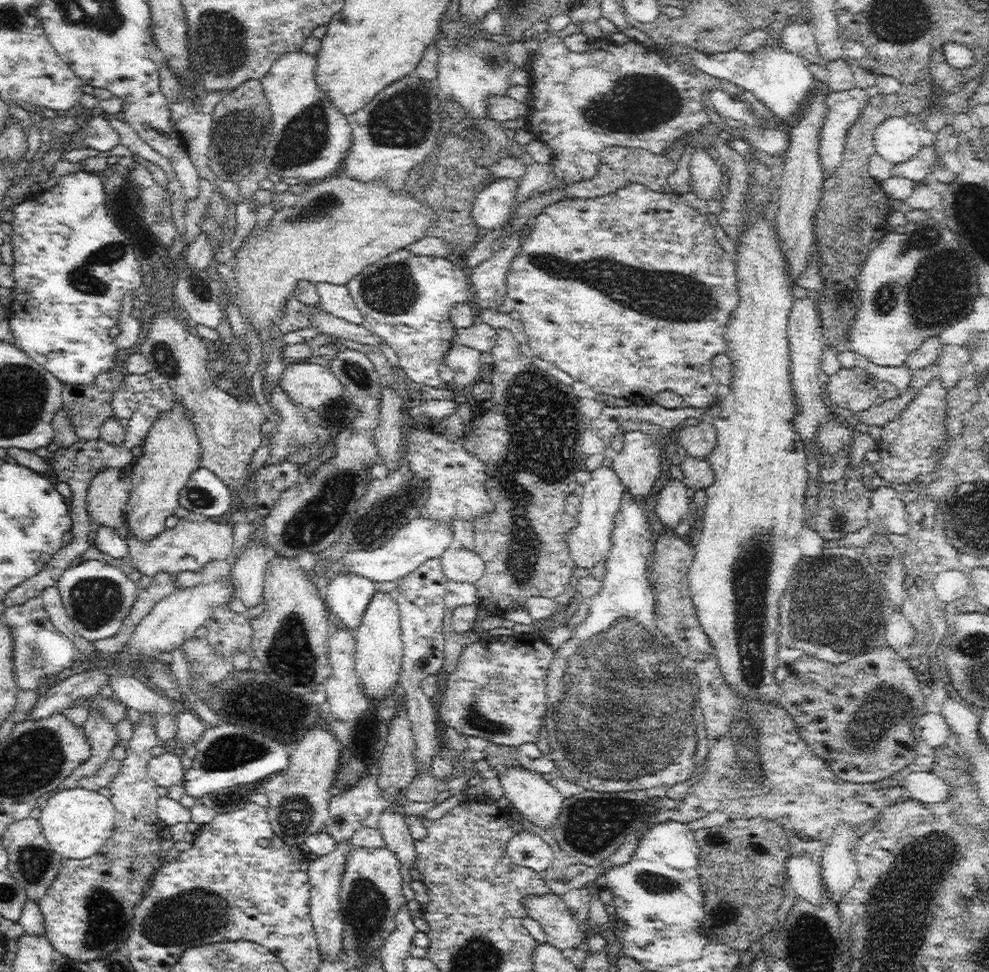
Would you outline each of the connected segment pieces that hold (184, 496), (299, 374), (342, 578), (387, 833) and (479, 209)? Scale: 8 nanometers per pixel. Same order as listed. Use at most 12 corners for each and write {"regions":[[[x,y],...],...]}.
{"regions":[[[200,467],[179,495],[180,507],[207,517],[230,510],[229,489]],[[292,363],[278,383],[315,411],[346,392],[329,367]],[[356,573],[328,579],[328,611],[357,630],[379,585]],[[384,810],[378,830],[385,846],[414,869],[414,837],[404,814]],[[498,178],[476,194],[481,233],[510,220],[519,180]]]}

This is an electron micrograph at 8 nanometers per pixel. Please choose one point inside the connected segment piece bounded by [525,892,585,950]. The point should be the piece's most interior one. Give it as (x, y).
(562, 931)

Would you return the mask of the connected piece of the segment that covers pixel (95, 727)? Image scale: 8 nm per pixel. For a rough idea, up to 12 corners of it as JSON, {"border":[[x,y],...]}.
{"border":[[90,709],[83,727],[91,756],[64,778],[78,786],[109,760],[119,740],[116,727]]}

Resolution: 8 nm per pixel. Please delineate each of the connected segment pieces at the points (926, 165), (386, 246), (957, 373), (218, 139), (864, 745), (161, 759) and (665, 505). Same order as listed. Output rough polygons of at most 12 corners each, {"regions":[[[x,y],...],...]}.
{"regions":[[[936,142],[893,165],[893,176],[919,183],[940,166]],[[341,171],[235,252],[256,332],[300,280],[345,285],[427,236],[405,189]],[[944,345],[937,358],[946,389],[961,380],[971,362],[966,345]],[[262,83],[213,110],[209,165],[239,183],[262,161],[273,119]],[[879,642],[838,664],[805,654],[778,682],[800,738],[838,778],[916,758],[927,710]],[[167,749],[150,760],[147,774],[157,786],[183,784],[181,758]],[[672,478],[658,496],[656,516],[675,531],[690,520],[684,482]]]}

